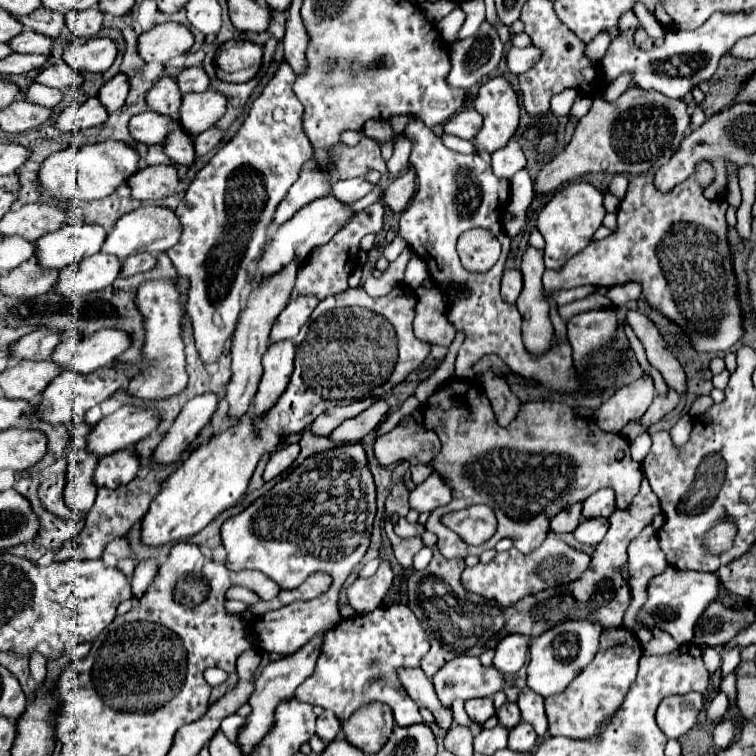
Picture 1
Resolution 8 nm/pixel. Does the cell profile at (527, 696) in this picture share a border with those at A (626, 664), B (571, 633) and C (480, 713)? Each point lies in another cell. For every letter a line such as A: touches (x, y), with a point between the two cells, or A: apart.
A: touches (546, 716)
B: touches (534, 690)
C: apart

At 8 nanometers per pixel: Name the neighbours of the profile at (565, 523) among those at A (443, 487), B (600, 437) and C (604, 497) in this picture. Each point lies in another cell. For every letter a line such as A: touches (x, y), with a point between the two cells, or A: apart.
A: apart
B: touches (559, 512)
C: touches (582, 511)

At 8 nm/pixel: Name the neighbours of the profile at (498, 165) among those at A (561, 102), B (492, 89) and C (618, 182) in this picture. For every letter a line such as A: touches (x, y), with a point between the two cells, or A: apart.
A: apart
B: touches (502, 146)
C: apart

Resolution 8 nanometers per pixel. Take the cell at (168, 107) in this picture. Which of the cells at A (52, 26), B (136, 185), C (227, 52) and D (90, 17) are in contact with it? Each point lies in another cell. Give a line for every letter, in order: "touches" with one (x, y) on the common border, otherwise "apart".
A: apart
B: apart
C: apart
D: apart

